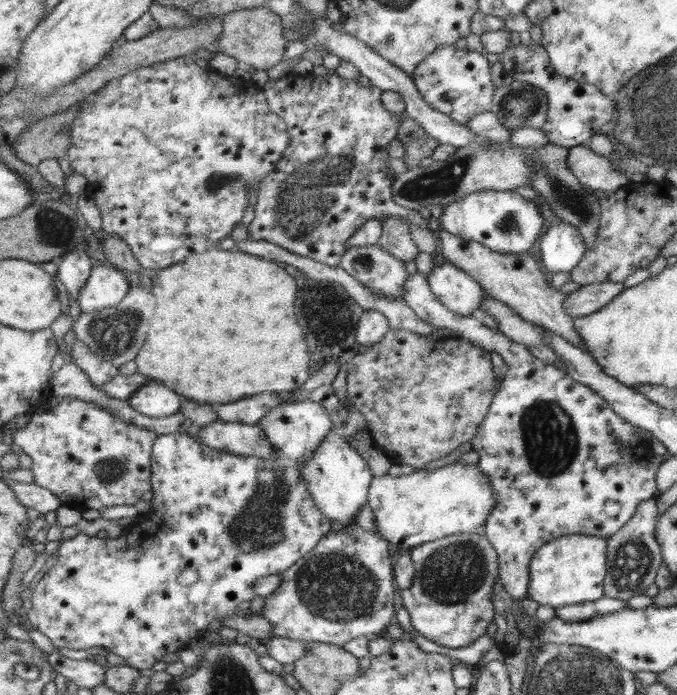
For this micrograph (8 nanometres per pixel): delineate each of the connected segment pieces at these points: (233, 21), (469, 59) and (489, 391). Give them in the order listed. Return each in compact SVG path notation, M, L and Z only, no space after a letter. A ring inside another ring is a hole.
M257 7L227 13L222 15L222 23L224 32L219 42L219 47L212 52L213 57L217 53L228 54L236 58L244 67L252 66L263 73L283 60L283 54L285 54L285 48L287 48L287 42L290 39L286 36L285 29L283 29L282 18L271 7Z
M445 45L427 56L415 69L412 78L423 98L433 108L468 126L474 116L491 111L494 103L497 88L491 78L491 61L492 58L484 52Z
M391 328L383 340L361 348L347 365L349 402L366 419L365 429L394 464L407 464L415 470L449 456L466 442L471 444L500 388L490 352L452 335L432 340L407 329Z

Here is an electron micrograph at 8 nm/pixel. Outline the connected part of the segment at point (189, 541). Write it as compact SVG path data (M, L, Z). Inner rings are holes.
M311 400L283 403L281 406L273 408L269 412L269 416L265 416L258 425L265 431L265 435L273 443L273 447L279 451L277 458L263 459L255 458L255 456L237 456L214 450L199 444L188 433L159 435L154 445L153 462L150 464L153 473L150 482L153 496L148 513L139 516L131 529L128 531L123 529L116 539L99 540L96 535L87 536L87 534L79 532L74 537L61 542L55 552L55 560L47 566L43 577L36 582L36 586L32 590L32 607L26 614L31 628L37 629L47 636L58 650L65 646L71 650L85 651L87 648L101 646L109 653L121 657L127 664L144 669L153 668L153 664L161 661L163 656L167 656L167 654L177 653L181 648L188 648L189 640L202 638L213 620L223 622L224 618L229 615L251 614L251 609L249 609L251 608L251 600L257 598L254 591L255 581L269 575L281 575L282 572L289 570L299 559L308 555L333 528L332 521L315 504L308 484L300 474L302 466L313 457L320 444L332 431L334 425L327 410L321 404L313 403ZM189 570L195 570L198 579L193 584L185 586L179 582L179 576L183 576Z

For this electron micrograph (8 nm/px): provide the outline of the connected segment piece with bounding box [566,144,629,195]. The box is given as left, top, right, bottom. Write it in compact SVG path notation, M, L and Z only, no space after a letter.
M585 144L568 148L566 167L575 179L596 195L611 193L629 182L626 174L613 170L607 157L591 152Z

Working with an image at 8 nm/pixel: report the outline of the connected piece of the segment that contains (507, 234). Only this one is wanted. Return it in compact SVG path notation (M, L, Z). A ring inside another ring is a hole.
M483 189L472 192L460 201L445 205L439 219L454 235L473 239L495 249L495 252L509 254L529 252L543 224L531 199L523 198L514 190Z

